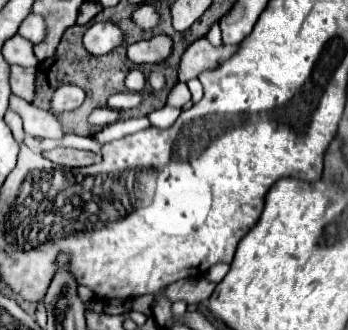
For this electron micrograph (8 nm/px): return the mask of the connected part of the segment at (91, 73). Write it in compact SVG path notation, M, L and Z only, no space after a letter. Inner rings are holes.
M72 25L66 29L66 33L62 35L62 41L56 49L56 55L50 59L50 67L46 67L46 85L44 87L36 87L36 105L38 107L48 107L50 105L50 97L52 93L56 91L56 85L64 85L64 83L70 83L70 85L78 85L86 91L86 101L74 109L74 111L66 111L66 113L60 113L58 119L62 121L64 125L64 131L66 133L76 133L76 135L94 135L98 131L98 127L90 125L88 123L88 115L98 109L98 107L106 107L106 99L112 95L112 93L120 93L124 91L124 79L126 75L134 69L134 63L128 61L126 57L126 49L120 47L120 49L114 49L110 55L104 55L104 57L94 57L92 53L88 53L82 45L82 37L84 37L84 31L88 29L88 25Z

